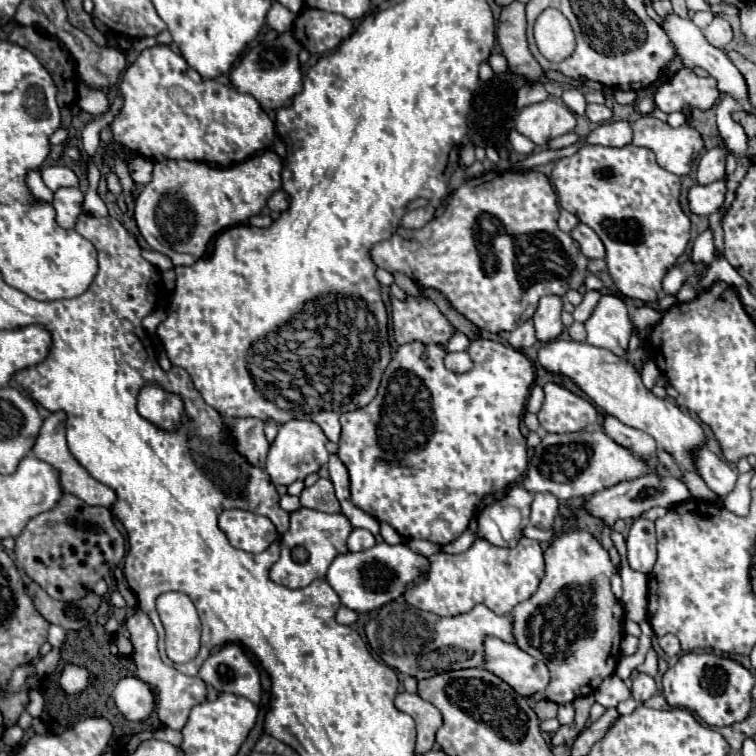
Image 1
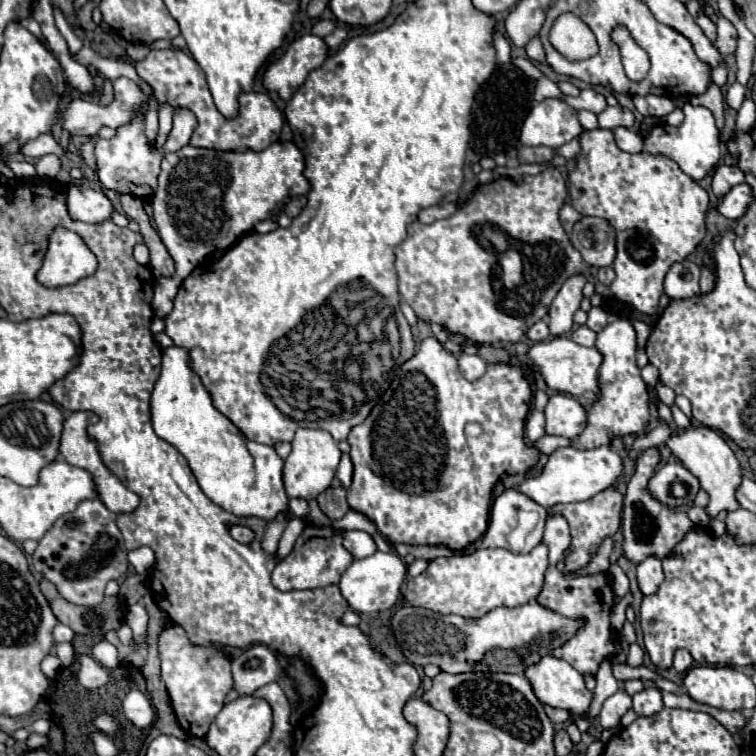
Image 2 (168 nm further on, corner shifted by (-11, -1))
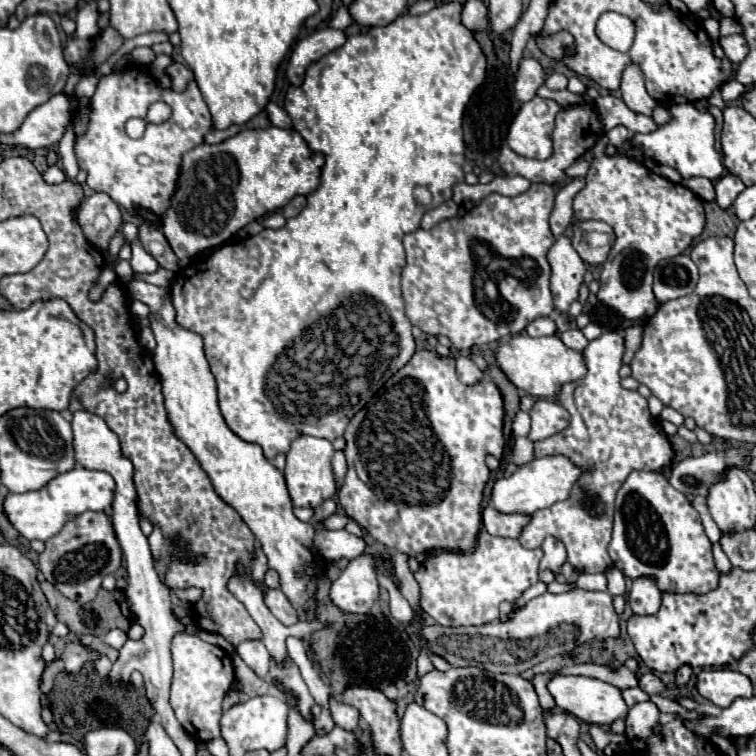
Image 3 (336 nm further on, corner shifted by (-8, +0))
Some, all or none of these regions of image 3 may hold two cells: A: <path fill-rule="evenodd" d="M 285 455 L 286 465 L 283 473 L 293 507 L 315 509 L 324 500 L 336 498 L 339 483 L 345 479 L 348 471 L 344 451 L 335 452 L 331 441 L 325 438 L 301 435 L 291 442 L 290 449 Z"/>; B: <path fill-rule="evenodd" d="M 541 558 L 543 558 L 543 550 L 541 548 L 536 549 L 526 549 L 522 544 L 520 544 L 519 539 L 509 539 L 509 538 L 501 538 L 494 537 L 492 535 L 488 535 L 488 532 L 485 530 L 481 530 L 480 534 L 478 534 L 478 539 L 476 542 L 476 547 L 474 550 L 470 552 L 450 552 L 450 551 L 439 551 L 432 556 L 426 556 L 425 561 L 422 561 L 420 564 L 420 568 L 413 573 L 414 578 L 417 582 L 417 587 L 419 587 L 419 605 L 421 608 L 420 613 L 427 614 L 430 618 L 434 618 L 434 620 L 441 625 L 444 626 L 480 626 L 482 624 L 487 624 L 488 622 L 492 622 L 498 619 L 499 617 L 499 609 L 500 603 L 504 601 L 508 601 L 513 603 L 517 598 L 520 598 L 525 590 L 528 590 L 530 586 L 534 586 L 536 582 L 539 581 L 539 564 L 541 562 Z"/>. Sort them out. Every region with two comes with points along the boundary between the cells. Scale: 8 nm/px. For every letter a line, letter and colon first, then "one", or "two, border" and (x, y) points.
A: two, border (335, 452), (330, 464), (332, 473), (339, 482)
B: one

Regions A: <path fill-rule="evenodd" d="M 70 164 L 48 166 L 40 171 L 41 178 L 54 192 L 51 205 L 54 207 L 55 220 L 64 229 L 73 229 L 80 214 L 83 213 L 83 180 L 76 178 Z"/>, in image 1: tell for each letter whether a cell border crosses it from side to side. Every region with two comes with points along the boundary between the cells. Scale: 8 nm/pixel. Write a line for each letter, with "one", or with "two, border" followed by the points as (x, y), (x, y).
A: two, border (82, 188), (65, 186), (59, 187), (54, 192)

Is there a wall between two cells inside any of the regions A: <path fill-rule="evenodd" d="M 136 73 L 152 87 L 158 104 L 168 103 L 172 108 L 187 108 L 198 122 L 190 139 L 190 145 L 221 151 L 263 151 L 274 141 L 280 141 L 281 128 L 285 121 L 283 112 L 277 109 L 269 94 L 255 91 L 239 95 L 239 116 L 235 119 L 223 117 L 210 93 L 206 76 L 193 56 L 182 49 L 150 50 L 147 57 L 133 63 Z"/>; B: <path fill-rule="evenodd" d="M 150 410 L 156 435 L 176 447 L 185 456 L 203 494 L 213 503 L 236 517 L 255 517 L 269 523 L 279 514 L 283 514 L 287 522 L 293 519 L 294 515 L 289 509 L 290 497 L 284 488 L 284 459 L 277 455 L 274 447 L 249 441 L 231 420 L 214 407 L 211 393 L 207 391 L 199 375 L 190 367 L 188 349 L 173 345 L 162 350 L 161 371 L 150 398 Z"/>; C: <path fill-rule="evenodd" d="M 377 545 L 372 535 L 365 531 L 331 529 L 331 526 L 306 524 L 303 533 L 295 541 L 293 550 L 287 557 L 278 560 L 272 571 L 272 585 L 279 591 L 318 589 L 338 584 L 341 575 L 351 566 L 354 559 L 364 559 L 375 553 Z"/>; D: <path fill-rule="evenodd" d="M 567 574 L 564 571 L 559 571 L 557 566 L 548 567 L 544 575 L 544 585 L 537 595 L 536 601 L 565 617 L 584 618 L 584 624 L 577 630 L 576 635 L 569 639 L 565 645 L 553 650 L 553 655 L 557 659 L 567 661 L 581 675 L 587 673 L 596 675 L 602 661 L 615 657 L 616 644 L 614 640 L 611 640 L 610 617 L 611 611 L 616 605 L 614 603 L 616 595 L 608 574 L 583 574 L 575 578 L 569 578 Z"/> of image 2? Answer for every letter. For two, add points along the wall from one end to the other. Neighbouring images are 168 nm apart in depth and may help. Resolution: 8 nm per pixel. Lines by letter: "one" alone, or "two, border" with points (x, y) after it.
A: one
B: one
C: two, border (342, 532), (342, 546), (354, 558)
D: one

